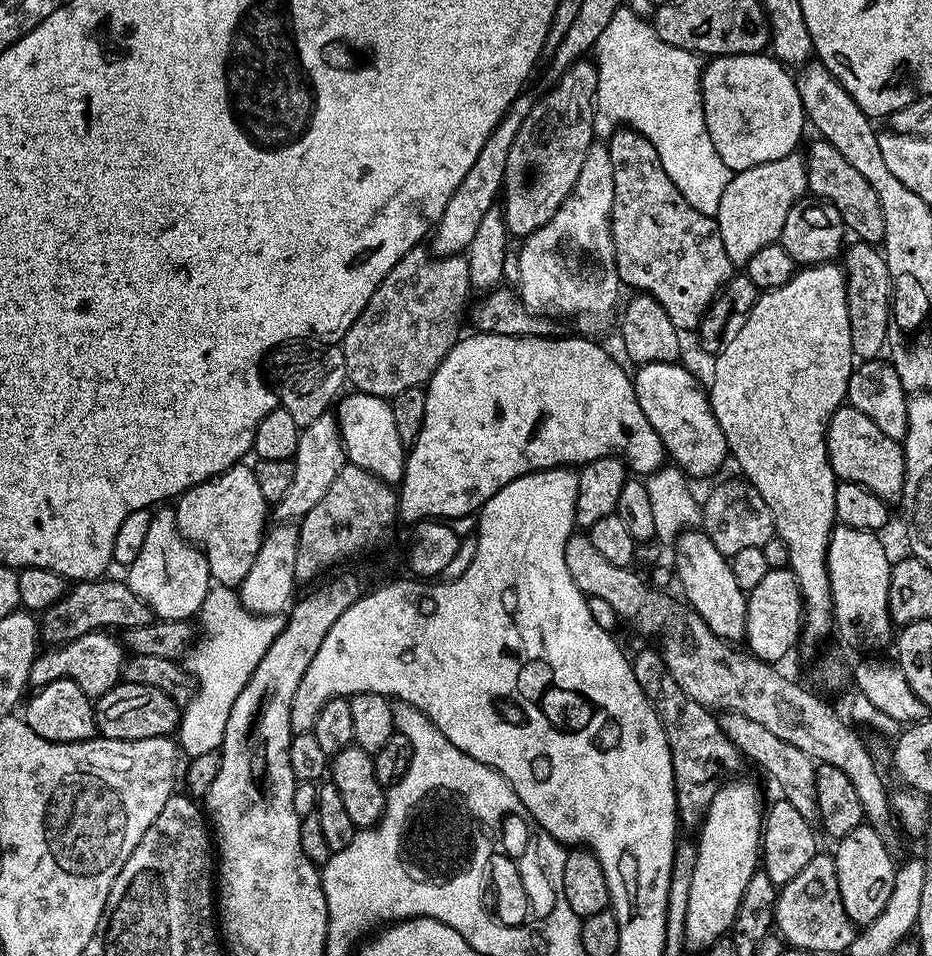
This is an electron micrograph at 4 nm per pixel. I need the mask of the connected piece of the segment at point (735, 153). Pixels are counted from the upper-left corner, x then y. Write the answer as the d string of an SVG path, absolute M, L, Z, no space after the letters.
M757 54L754 56L714 56L703 65L700 74L700 93L704 103L704 121L710 142L714 142L714 150L718 150L718 158L728 167L729 173L735 174L742 170L750 170L750 166L762 166L762 162L774 162L778 158L786 158L790 153L797 151L796 143L800 140L800 135L806 129L806 119L803 110L802 99L796 89L796 81L793 73L785 65L781 64L775 56L771 54Z

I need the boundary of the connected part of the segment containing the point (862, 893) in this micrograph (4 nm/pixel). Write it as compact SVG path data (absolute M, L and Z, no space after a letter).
M867 822L860 824L850 834L839 837L836 844L836 888L838 898L846 910L849 921L857 926L874 922L886 902L890 902L890 892L894 890L894 878L898 867L892 861L893 854L882 838Z

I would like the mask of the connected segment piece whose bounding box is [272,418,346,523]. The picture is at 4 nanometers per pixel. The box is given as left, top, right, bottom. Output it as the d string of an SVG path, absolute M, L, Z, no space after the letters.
M321 418L303 425L298 438L298 450L294 457L294 486L290 486L284 498L272 510L272 516L281 523L289 523L302 518L330 490L330 482L338 478L338 470L346 463L344 439L340 437L340 425L332 418Z

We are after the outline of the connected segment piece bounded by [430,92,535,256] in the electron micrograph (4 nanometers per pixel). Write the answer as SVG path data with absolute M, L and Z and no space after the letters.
M523 92L516 96L514 102L508 108L507 114L500 120L498 126L491 132L486 145L482 146L482 151L475 158L474 164L470 166L470 171L459 184L449 202L443 210L443 216L439 219L435 232L433 233L431 251L435 255L453 256L467 251L471 243L474 232L480 226L484 214L495 205L501 193L506 170L506 161L509 158L510 146L513 145L514 138L517 137L521 123L529 116L530 110L535 104L535 99Z

